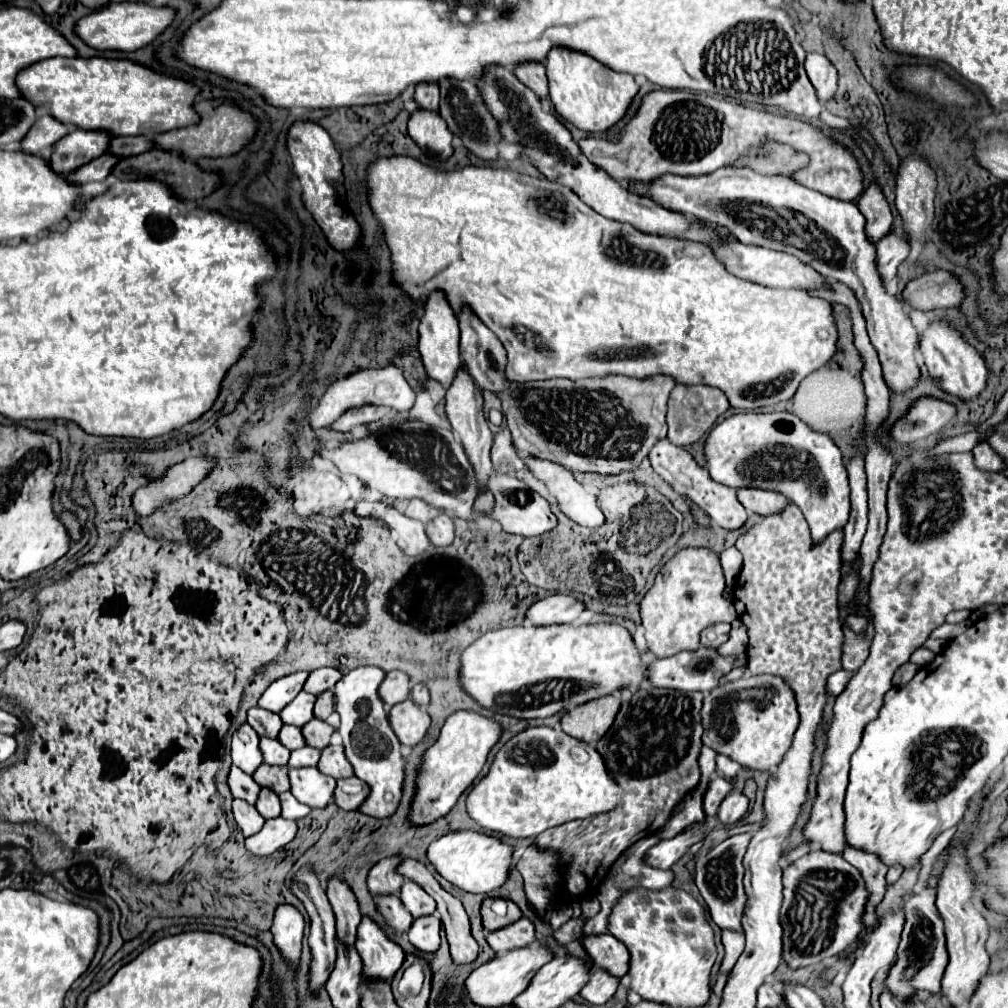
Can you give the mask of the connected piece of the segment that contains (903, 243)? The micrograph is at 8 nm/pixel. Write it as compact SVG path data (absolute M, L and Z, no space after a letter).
M893 228L877 242L877 268L885 282L897 274L897 266L909 256L909 252L911 242L901 228Z

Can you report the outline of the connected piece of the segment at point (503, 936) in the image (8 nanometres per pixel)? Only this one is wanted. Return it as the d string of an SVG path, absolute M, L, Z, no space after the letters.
M521 918L521 920L513 922L501 930L489 932L487 942L493 948L493 952L497 952L497 954L525 948L531 942L535 942L535 926L527 918Z

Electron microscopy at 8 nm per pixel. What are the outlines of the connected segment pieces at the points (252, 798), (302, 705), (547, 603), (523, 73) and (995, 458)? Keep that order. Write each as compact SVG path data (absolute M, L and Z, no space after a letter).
M231 766L229 776L227 776L227 784L229 784L229 790L235 798L241 798L249 804L257 802L257 796L259 796L261 788L253 782L253 778L249 774L241 772L237 766Z
M299 692L293 702L285 710L281 710L281 720L283 724L293 724L293 726L303 726L313 718L313 706L315 706L315 696L307 692Z
M551 594L527 608L525 622L533 626L571 624L581 616L583 610L583 604L571 594Z
M529 62L529 64L517 64L515 76L529 86L537 96L547 102L549 88L547 88L547 76L545 76L545 64L543 62Z
M987 442L977 444L977 446L971 450L971 454L973 454L975 466L977 466L979 470L985 470L985 472L995 470L995 472L999 472L999 470L1005 466L1003 458L1001 458L997 452L993 452L993 448L991 448Z

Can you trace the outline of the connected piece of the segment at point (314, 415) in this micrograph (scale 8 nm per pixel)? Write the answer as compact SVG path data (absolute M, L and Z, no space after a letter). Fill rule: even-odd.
M385 366L385 368L377 368L377 370L365 370L365 372L357 372L345 380L337 380L335 384L331 384L325 394L319 398L317 406L311 410L309 414L309 426L313 430L325 428L329 424L333 424L347 408L351 406L361 406L361 404L375 404L375 406L389 406L395 408L399 412L407 412L411 410L411 406L415 404L415 392L413 388L407 384L403 370L397 366Z

